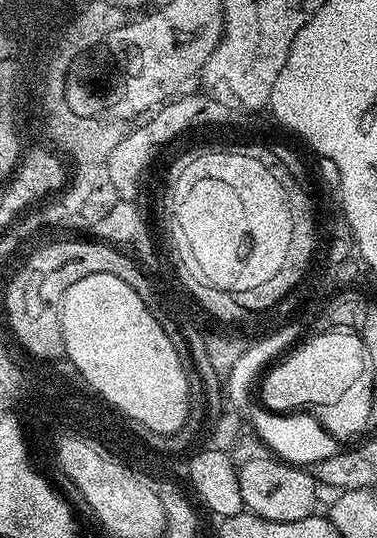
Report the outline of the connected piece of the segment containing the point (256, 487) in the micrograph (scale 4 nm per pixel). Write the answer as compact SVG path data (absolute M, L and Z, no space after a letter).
M278 457L251 459L238 468L239 484L244 508L250 514L260 515L269 521L301 521L316 510L317 484L310 470L294 463L284 463Z

